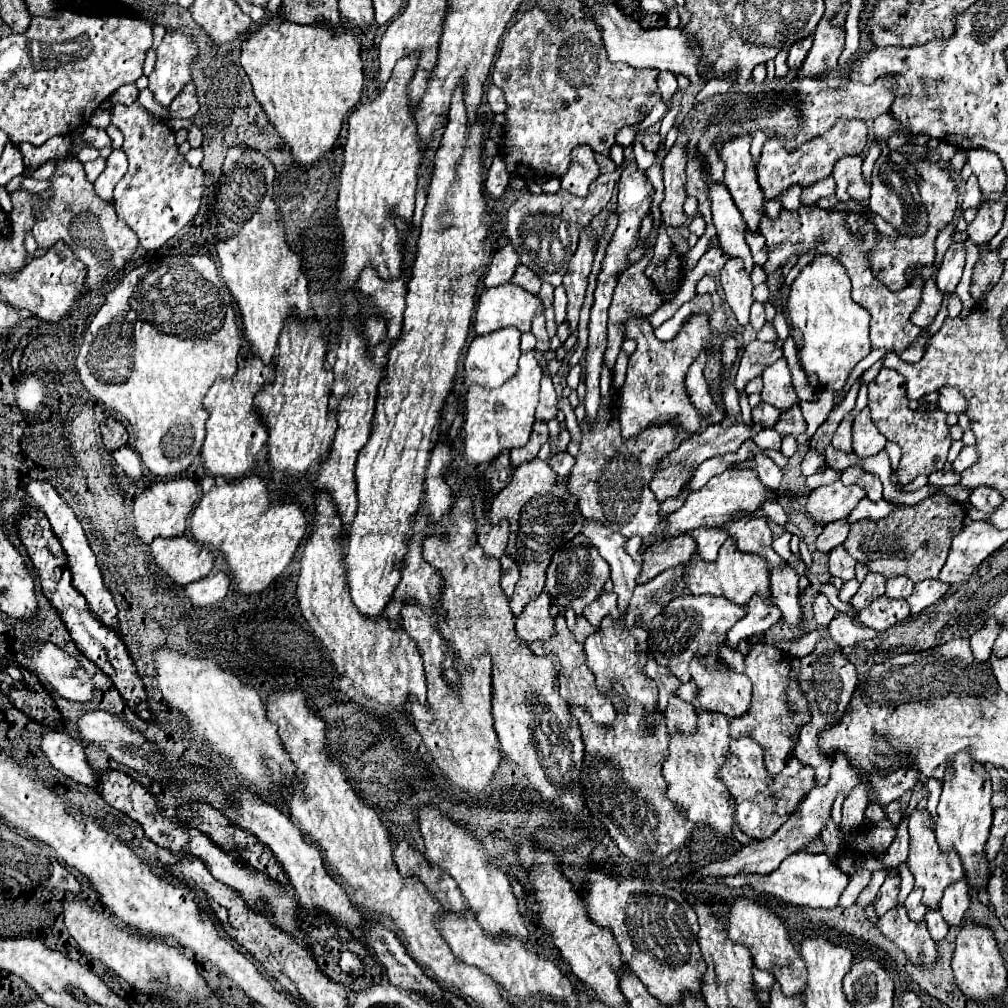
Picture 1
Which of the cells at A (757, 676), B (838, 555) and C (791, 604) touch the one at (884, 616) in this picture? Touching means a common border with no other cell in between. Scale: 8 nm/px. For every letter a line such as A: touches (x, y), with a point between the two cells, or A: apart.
A: apart
B: apart
C: apart

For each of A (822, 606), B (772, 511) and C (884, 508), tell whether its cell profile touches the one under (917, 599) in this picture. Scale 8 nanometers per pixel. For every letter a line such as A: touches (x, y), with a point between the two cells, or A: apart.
A: apart
B: apart
C: apart

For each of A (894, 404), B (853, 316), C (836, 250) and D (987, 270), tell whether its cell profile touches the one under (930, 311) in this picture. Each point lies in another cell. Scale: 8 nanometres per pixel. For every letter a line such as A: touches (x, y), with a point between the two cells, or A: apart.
A: apart
B: apart
C: touches (916, 308)
D: apart

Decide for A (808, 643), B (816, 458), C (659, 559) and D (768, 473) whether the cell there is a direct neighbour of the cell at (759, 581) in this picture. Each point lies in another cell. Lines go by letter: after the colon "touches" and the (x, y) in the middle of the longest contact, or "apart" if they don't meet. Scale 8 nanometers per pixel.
A: apart
B: apart
C: touches (690, 558)
D: apart

